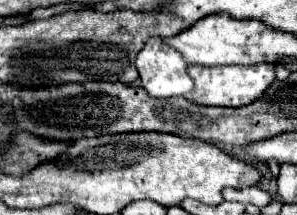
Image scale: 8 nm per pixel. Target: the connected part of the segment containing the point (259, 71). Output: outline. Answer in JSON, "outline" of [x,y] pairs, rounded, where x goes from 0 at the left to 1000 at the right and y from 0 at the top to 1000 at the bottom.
{"outline":[[[896,288],[862,307],[754,307],[754,316],[633,307],[633,344],[653,372],[653,419],[626,456],[673,493],[774,493],[774,502],[835,493],[862,474],[875,447],[889,447],[916,400],[916,381],[929,372],[923,298]]]}

